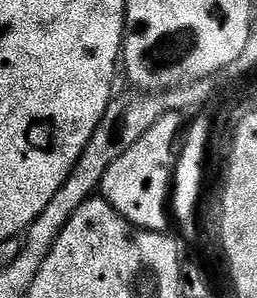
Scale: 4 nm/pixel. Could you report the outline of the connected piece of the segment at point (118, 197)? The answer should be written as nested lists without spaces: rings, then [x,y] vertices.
[[[181,112],[163,114],[159,122],[155,122],[155,126],[151,126],[151,130],[147,130],[147,134],[143,134],[143,138],[139,138],[139,142],[131,146],[131,150],[126,150],[107,169],[107,174],[103,174],[103,182],[99,189],[100,199],[106,200],[124,220],[131,222],[136,228],[146,228],[148,232],[165,232],[168,229],[169,216],[171,220],[171,185],[175,175],[175,149],[183,132],[181,118],[183,118]]]

